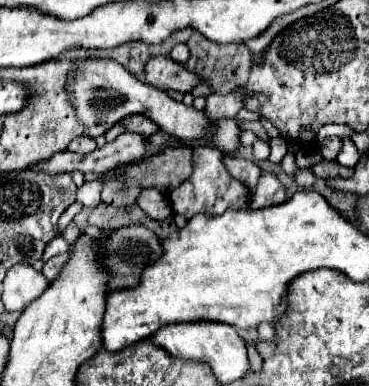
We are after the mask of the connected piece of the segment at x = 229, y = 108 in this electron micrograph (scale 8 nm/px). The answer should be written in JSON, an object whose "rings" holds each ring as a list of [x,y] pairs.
{"rings":[[[241,89],[241,93],[233,91],[229,95],[217,95],[213,93],[211,97],[207,97],[207,107],[205,113],[209,119],[221,119],[221,117],[235,117],[239,113],[239,109],[243,109],[243,101],[245,97],[249,97],[251,93],[247,93],[245,89]]]}

